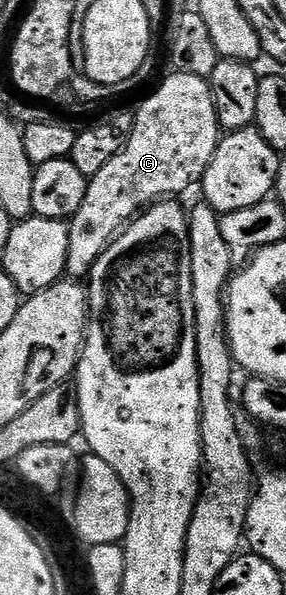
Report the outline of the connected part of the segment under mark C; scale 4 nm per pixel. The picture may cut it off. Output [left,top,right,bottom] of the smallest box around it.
[66,73,219,281]

